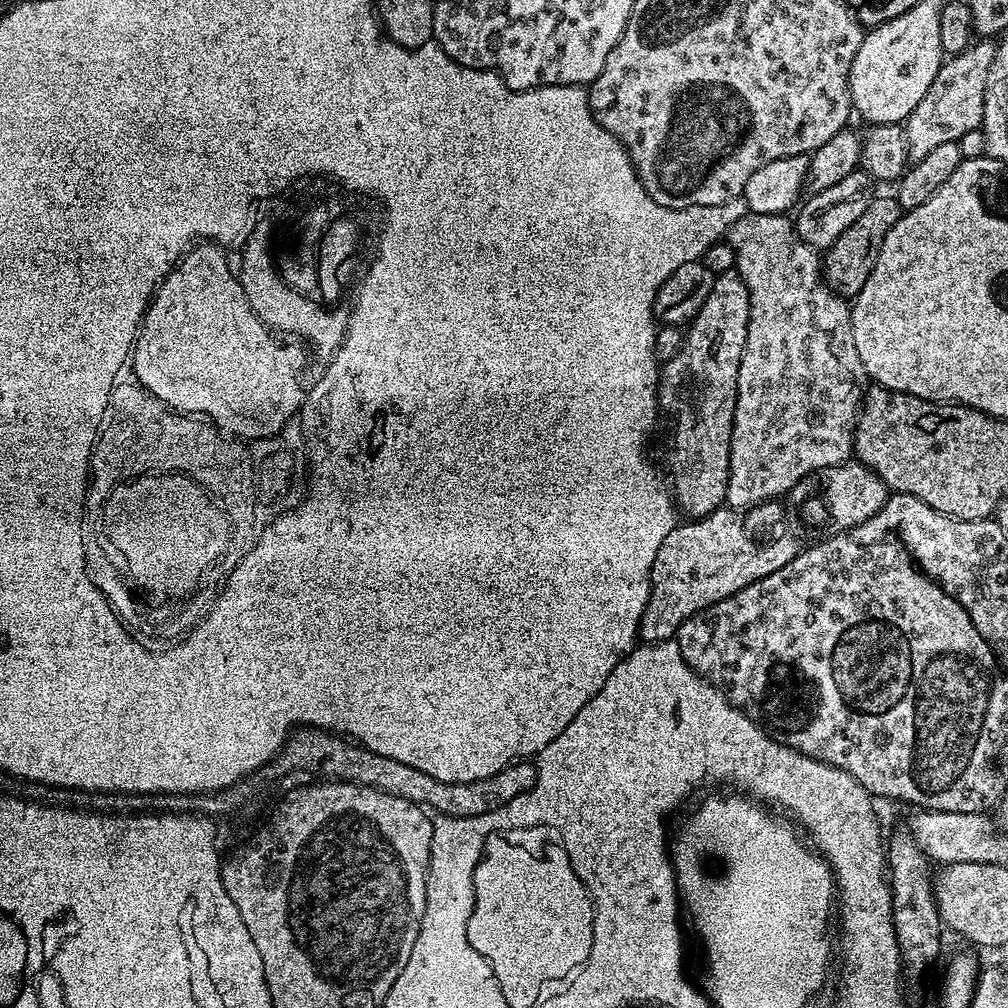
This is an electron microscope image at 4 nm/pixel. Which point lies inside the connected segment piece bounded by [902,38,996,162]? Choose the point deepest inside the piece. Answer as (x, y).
(954, 105)

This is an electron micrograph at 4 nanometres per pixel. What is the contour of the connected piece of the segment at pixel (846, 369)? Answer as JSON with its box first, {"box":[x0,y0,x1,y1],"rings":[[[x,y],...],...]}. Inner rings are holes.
{"box":[726,212,866,510],"rings":[[[747,212],[730,226],[726,243],[736,255],[735,271],[746,282],[750,318],[746,346],[738,366],[736,405],[728,451],[727,507],[747,510],[775,501],[806,476],[851,461],[852,433],[866,391],[862,358],[854,346],[852,310],[849,301],[829,288],[822,271],[822,256],[796,233],[787,215]]]}

